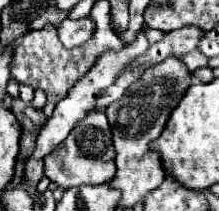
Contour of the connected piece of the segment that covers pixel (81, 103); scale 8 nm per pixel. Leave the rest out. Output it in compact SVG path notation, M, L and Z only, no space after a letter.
M140 29L140 31L136 33L136 39L134 39L132 43L124 43L124 47L122 47L120 51L106 51L106 53L102 53L102 55L96 59L96 63L88 69L88 73L74 83L74 87L68 91L68 95L56 103L56 109L54 109L52 117L46 121L46 125L42 125L42 129L40 129L40 133L38 133L38 141L36 141L34 153L26 159L26 173L24 173L24 177L26 177L26 189L28 189L30 193L36 195L36 185L38 185L38 181L40 181L40 177L42 177L42 159L44 159L56 145L60 145L60 143L68 137L68 133L74 129L74 125L76 125L80 119L84 119L84 115L96 105L96 99L100 97L102 89L106 89L108 85L112 85L112 83L126 71L126 67L128 67L136 57L140 57L142 53L148 51L148 47L150 47L150 43L148 43L148 39L146 39L146 29Z

